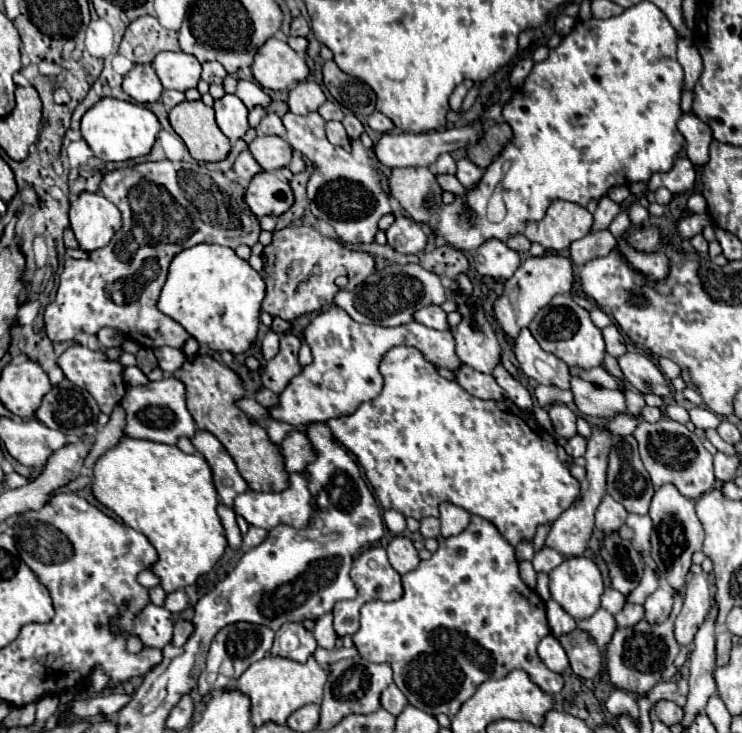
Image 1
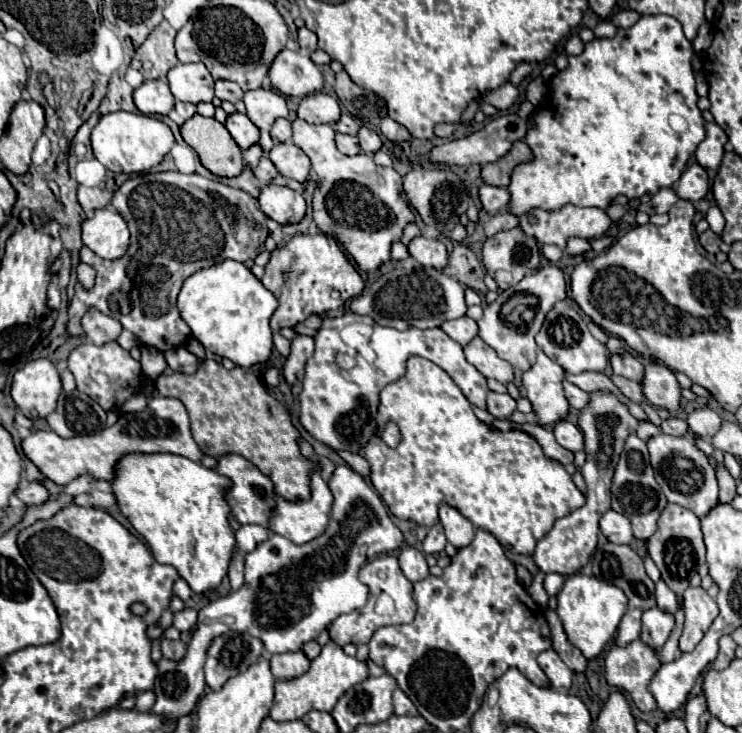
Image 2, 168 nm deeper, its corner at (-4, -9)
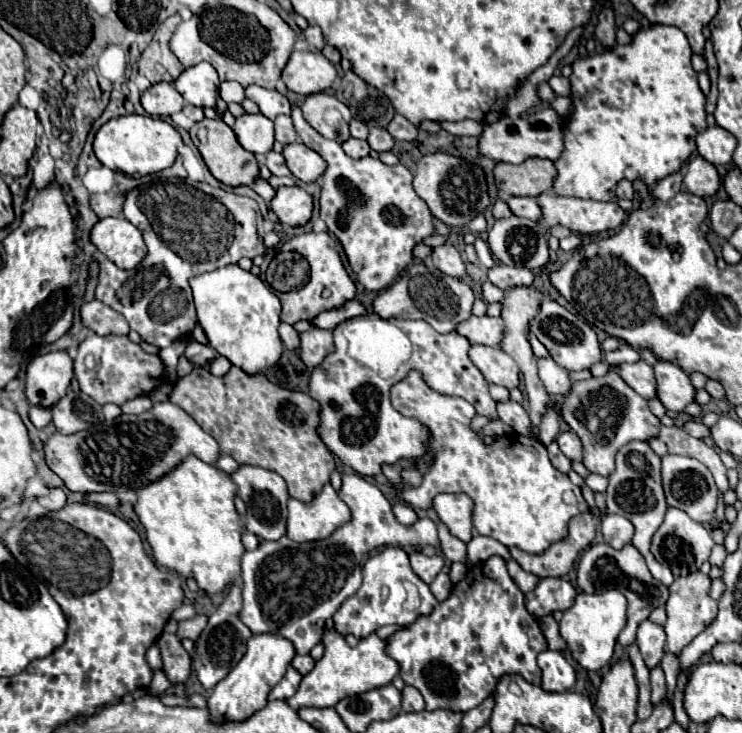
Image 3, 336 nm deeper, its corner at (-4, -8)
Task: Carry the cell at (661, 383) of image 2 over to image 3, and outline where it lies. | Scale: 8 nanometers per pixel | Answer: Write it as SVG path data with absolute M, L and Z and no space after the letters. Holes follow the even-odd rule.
M657 361L655 367L655 379L657 379L657 397L663 403L667 411L683 411L691 401L695 401L695 389L687 377L687 373L669 363L669 361Z

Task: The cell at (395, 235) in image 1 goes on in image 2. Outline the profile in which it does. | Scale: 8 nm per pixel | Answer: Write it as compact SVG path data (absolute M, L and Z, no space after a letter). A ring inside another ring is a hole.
M419 236L409 244L409 254L423 266L433 266L437 270L443 270L449 262L449 252L443 242Z

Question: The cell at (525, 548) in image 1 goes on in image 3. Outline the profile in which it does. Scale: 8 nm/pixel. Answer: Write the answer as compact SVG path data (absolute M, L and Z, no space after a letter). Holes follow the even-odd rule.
M507 561L507 569L509 569L509 575L513 577L513 581L521 587L521 591L533 591L537 587L539 577L533 575L533 573L523 571L517 561Z

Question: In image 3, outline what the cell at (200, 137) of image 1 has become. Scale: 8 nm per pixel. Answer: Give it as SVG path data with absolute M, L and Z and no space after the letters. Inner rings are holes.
M203 119L203 121L197 121L191 129L189 129L189 135L195 143L195 147L199 149L201 157L205 159L209 171L213 173L215 179L219 179L221 183L229 185L229 187L237 187L237 185L253 185L255 177L259 175L259 169L257 169L257 161L255 161L255 155L245 151L237 139L235 139L235 133L229 125L225 125L221 119Z

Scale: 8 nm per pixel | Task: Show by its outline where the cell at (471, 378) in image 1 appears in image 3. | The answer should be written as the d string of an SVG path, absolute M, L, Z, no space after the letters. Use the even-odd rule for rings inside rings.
M499 401L497 403L497 413L499 413L499 419L507 425L511 425L517 433L521 435L531 435L531 423L529 423L529 415L527 411L515 403L515 401Z

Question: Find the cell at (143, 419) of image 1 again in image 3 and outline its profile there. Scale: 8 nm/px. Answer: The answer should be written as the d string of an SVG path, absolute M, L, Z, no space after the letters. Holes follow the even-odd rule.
M171 401L155 403L151 411L141 415L121 415L115 423L105 425L95 433L53 433L43 443L43 451L47 467L61 477L69 491L77 493L139 489L169 473L187 455L195 455L211 465L219 457L217 441L205 433L191 415Z

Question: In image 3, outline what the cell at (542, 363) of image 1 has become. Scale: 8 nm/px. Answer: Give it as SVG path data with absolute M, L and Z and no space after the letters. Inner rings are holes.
M547 405L547 411L545 411L545 415L541 419L541 427L539 427L541 429L539 441L543 445L549 445L551 441L555 441L555 437L559 433L559 421L561 421L561 417L559 417L555 405Z

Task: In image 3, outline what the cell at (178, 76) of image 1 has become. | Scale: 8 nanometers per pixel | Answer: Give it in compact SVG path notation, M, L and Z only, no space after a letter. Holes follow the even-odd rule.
M197 63L185 69L173 81L173 87L187 103L197 107L215 107L215 101L219 97L219 77L209 63Z

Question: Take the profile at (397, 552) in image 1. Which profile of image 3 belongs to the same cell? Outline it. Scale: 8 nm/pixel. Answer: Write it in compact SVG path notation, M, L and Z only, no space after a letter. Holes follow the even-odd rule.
M413 551L413 553L409 555L409 559L411 559L411 569L413 569L413 573L419 575L427 585L437 577L437 573L439 573L441 567L443 567L443 557L439 557L439 555L427 557L427 555L423 555L421 551Z

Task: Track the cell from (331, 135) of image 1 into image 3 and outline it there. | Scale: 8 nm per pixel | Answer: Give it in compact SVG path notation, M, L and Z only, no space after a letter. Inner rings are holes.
M347 139L345 143L343 143L343 151L349 155L349 157L353 157L353 159L361 159L361 157L367 157L369 155L369 151L371 151L371 147L369 147L369 143L367 141L361 141L361 139Z

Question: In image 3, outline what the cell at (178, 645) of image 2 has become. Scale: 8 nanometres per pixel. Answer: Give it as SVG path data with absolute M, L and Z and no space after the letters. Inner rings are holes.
M163 633L157 639L157 647L161 649L163 655L163 671L169 675L173 683L183 683L191 673L191 657L183 649L179 637Z

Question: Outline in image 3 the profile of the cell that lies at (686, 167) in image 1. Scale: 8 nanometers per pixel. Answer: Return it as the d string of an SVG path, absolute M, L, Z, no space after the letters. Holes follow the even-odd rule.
M697 155L687 165L687 171L683 177L683 187L685 187L685 191L689 191L697 197L707 197L707 195L717 193L717 189L721 187L721 179L719 179L717 169L709 161L705 161Z

